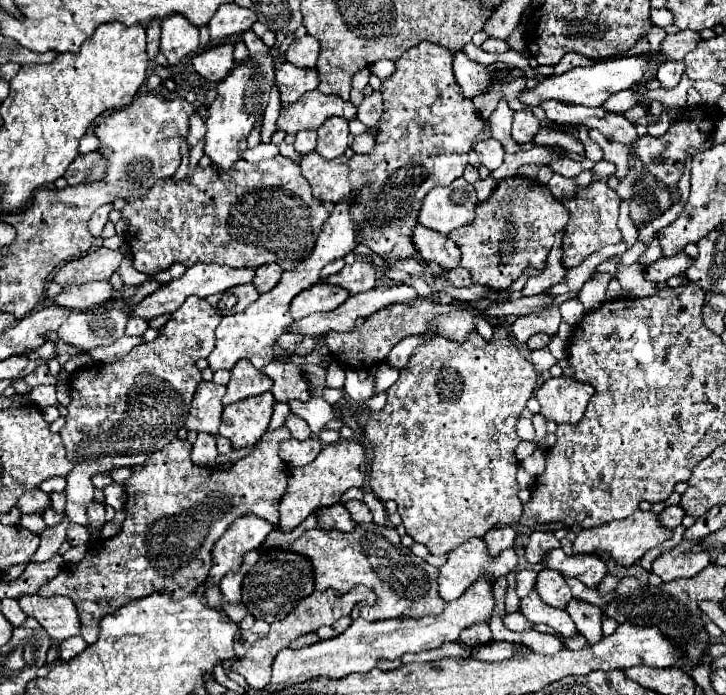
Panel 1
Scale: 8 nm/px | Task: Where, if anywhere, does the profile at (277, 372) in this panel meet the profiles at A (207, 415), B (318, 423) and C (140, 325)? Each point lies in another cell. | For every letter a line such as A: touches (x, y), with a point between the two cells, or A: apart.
A: apart
B: touches (299, 401)
C: apart

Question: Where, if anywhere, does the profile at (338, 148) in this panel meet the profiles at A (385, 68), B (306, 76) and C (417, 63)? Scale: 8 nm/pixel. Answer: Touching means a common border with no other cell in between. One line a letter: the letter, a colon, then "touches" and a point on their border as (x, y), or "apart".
A: apart
B: apart
C: touches (327, 157)

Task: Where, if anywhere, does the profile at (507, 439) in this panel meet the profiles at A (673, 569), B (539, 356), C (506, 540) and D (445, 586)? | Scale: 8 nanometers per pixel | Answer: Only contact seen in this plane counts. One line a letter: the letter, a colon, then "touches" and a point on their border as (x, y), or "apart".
A: apart
B: touches (533, 366)
C: touches (496, 526)
D: touches (464, 542)

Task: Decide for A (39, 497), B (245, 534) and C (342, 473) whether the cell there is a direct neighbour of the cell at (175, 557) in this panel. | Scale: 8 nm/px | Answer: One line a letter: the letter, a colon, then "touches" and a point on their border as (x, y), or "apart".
A: apart
B: touches (226, 530)
C: touches (280, 497)

